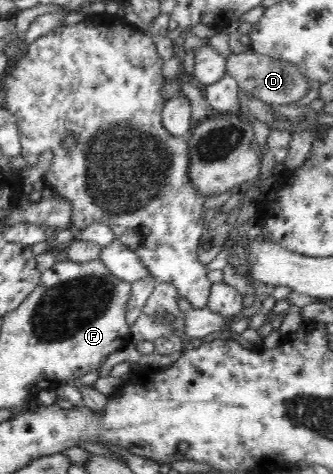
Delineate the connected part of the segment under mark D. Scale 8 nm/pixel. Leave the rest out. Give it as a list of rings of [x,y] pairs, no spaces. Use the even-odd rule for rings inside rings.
[[[253,52],[233,53],[227,59],[227,72],[238,82],[238,86],[250,96],[267,104],[297,104],[311,89],[311,79],[293,62],[276,60]]]

